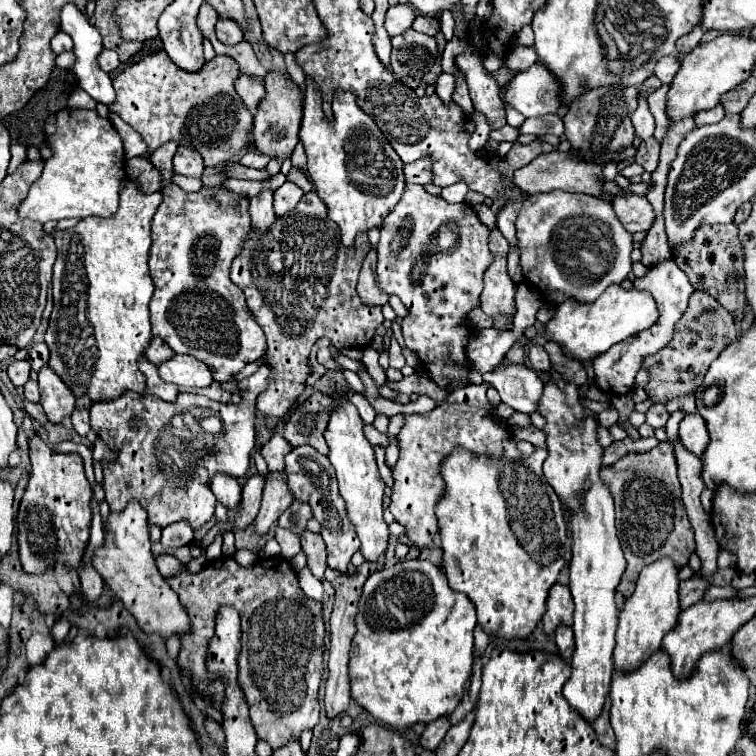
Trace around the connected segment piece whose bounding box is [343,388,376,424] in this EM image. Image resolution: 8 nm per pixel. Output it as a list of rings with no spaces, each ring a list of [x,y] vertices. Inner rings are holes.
[[[351,388],[344,395],[355,407],[365,424],[373,424],[376,413],[369,401],[359,393],[355,393]]]

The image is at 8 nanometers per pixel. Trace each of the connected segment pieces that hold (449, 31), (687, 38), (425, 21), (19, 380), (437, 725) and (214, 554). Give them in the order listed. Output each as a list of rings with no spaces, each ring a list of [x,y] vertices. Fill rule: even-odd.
[[[441,11],[439,19],[441,19],[441,31],[443,31],[444,38],[448,42],[454,36],[454,17],[449,11]]]
[[[695,25],[691,33],[687,33],[687,35],[683,35],[683,37],[681,37],[679,41],[677,41],[677,51],[681,51],[683,47],[687,47],[687,49],[693,49],[695,45],[699,45],[699,41],[701,41],[701,37],[703,37],[703,29],[701,29],[699,25]]]
[[[417,15],[413,21],[413,29],[427,33],[427,35],[435,35],[437,27],[439,27],[439,21],[435,17],[429,17],[429,15]]]
[[[13,361],[7,367],[7,375],[15,387],[23,387],[29,381],[29,371],[31,371],[31,367],[27,361]]]
[[[439,717],[439,719],[431,721],[431,723],[425,727],[423,735],[419,737],[419,745],[421,745],[423,749],[427,749],[427,751],[435,751],[437,745],[441,743],[441,739],[445,737],[445,733],[447,733],[449,727],[451,727],[451,725],[449,725],[447,717]]]
[[[219,533],[212,544],[203,551],[203,554],[206,556],[208,561],[213,561],[215,559],[219,559],[222,556],[222,545],[223,545],[223,537],[222,533]]]

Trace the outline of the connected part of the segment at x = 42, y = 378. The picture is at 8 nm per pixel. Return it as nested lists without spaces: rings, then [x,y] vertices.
[[[43,367],[39,371],[39,391],[43,411],[47,413],[47,419],[51,419],[51,423],[63,423],[63,419],[71,417],[71,411],[75,409],[75,397],[49,367]]]

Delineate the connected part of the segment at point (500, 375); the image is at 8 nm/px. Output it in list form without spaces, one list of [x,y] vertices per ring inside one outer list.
[[[503,367],[495,373],[483,375],[483,381],[493,383],[493,387],[501,395],[501,401],[511,409],[523,413],[535,413],[539,409],[543,381],[529,367]]]

